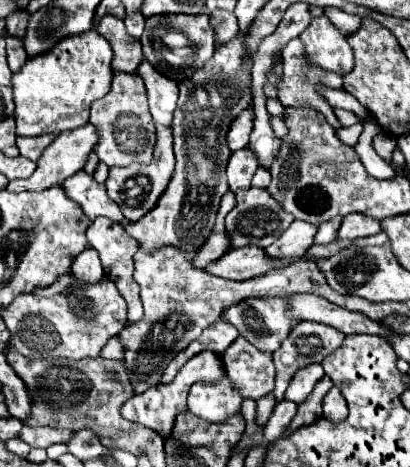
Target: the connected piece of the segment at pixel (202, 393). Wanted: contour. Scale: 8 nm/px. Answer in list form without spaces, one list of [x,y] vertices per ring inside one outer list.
[[[223,374],[217,382],[195,382],[187,398],[187,410],[207,422],[223,424],[227,418],[241,414],[241,400],[239,390]]]

